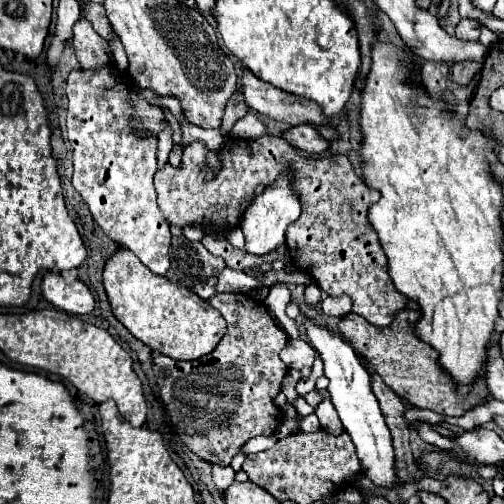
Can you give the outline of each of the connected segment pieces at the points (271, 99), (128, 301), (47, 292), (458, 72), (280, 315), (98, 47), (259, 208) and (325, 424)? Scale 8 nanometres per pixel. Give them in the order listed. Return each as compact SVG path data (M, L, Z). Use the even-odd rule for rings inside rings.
M244 70L242 90L244 90L246 104L252 110L272 120L280 120L290 126L300 126L300 124L330 126L330 120L322 116L322 108L318 108L318 104L300 96L288 94L272 84L266 84L260 78L256 78L250 70Z
M120 248L104 268L104 288L114 316L154 352L172 360L196 360L210 354L226 332L226 320L190 288L170 282L148 268L130 252Z
M48 272L42 278L42 294L56 308L76 316L90 314L96 306L92 292L82 280L74 280L72 284L66 284L58 272Z
M462 62L462 64L452 66L450 72L448 72L448 76L450 76L450 80L454 80L458 86L468 86L478 70L480 70L480 66L478 66L476 62Z
M286 284L270 286L270 294L264 300L268 312L274 316L274 322L288 334L288 338L298 338L298 324L286 316L286 306L290 302L290 290Z
M78 20L74 24L74 48L76 58L82 68L102 68L102 64L110 64L112 48L100 38L88 20Z
M286 170L278 176L278 180L274 184L270 184L260 196L256 196L250 206L246 208L246 212L242 214L240 220L240 228L246 236L246 252L256 254L256 256L264 256L272 250L276 250L280 244L284 244L284 234L286 228L300 216L300 200L298 194L294 190L292 184L292 172Z
M320 390L320 394L324 396L324 402L316 408L316 416L320 420L320 426L332 434L342 434L342 424L338 420L338 414L334 412L334 406L330 404L330 398L328 398L328 390Z

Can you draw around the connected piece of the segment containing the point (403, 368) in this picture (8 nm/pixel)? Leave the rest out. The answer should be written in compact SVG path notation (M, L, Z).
M414 308L400 310L396 314L394 322L386 328L378 328L378 326L366 322L362 316L348 314L340 320L338 330L350 342L350 346L356 348L356 352L360 352L362 358L382 376L386 386L390 386L400 398L406 398L412 406L428 408L428 410L434 410L444 416L462 416L464 412L472 410L474 406L484 404L486 398L490 396L484 376L480 376L474 382L474 388L468 398L460 398L456 392L454 380L438 364L438 352L416 336L414 324L418 320L420 320L420 312Z

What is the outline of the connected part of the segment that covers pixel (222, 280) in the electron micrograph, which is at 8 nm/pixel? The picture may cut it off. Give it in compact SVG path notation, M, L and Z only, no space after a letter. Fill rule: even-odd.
M226 268L224 272L218 274L218 284L216 290L218 292L250 292L256 286L260 286L260 282L240 270L230 270Z

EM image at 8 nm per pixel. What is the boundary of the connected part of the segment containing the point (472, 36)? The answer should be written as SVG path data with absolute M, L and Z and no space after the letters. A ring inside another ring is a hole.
M460 20L460 24L456 26L456 36L460 40L476 42L480 36L480 24L476 20Z

